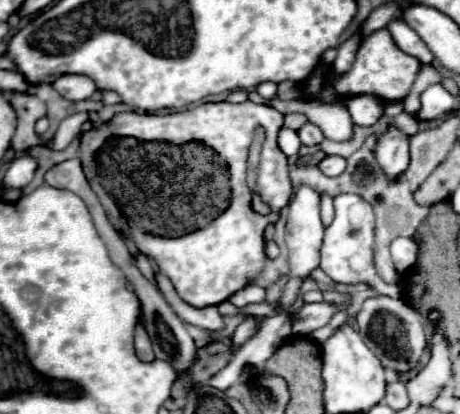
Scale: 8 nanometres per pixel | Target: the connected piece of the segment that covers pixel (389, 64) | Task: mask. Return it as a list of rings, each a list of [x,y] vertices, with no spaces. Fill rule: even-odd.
[[[378,29],[362,41],[356,61],[350,71],[336,75],[332,71],[332,67],[328,67],[328,65],[320,65],[318,71],[324,75],[324,81],[328,85],[332,85],[340,97],[346,99],[346,97],[354,97],[354,95],[374,95],[386,105],[386,103],[402,101],[408,95],[408,91],[420,71],[420,61],[416,57],[400,51],[400,47],[396,47],[388,29]]]

